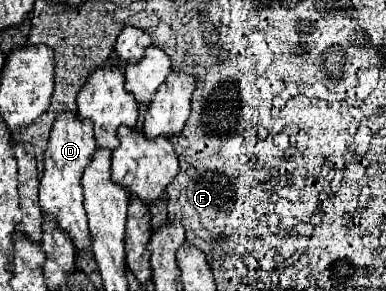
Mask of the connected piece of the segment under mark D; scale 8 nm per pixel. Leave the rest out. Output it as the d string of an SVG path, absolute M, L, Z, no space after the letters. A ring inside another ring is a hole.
M63 115L55 121L49 147L45 151L45 171L39 185L39 205L41 211L47 215L53 215L61 229L71 237L73 245L83 251L91 249L91 233L87 227L87 217L83 209L83 185L81 177L85 173L85 167L91 163L91 157L97 151L93 125L89 121L77 121L75 115Z

